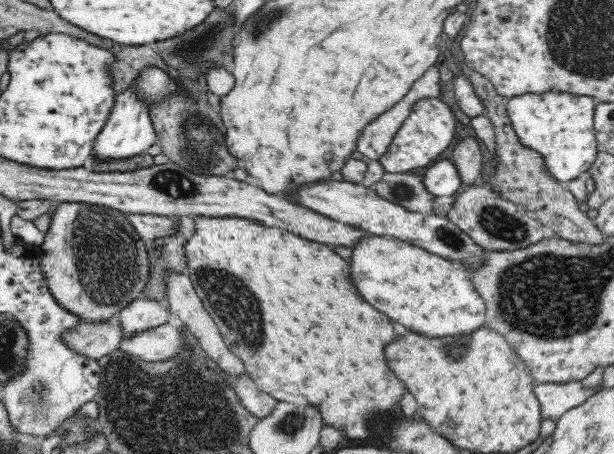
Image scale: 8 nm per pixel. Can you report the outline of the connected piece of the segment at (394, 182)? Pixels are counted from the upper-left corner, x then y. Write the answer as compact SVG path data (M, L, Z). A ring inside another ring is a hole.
M386 172L372 188L381 198L404 206L407 210L432 212L434 196L423 187L421 175Z

